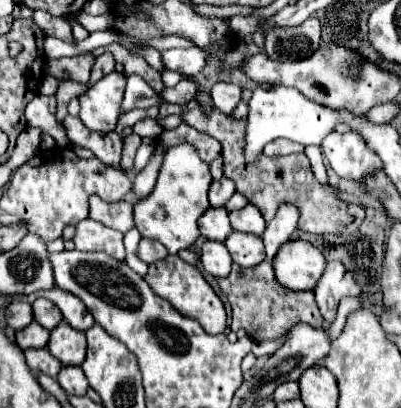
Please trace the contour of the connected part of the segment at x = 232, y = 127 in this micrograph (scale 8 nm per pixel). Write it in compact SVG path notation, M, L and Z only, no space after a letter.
M191 100L183 106L179 104L161 104L159 106L159 116L171 116L177 114L183 118L183 122L187 122L189 126L211 134L213 138L217 138L223 146L223 172L227 178L231 178L237 186L237 192L241 192L251 204L255 204L265 222L271 222L271 218L277 212L277 206L281 206L283 202L291 202L293 206L297 206L301 218L299 218L299 228L303 232L311 232L311 234L355 234L355 230L359 230L359 226L363 224L365 218L365 208L357 206L357 204L347 204L343 202L331 186L323 186L315 180L309 158L305 154L289 154L289 156L259 156L257 162L245 162L243 158L243 138L245 138L245 128L247 128L247 120L241 118L233 118L233 116L225 116L223 112L219 112L217 108L211 108L211 112L207 114L203 110L203 106L197 100Z

